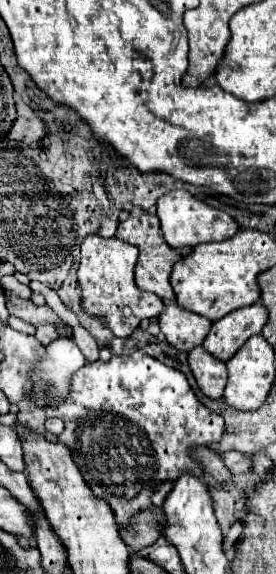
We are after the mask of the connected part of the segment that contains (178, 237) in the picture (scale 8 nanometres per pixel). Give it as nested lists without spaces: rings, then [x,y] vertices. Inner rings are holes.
[[[174,189],[166,195],[162,195],[156,203],[156,209],[158,209],[156,215],[160,219],[162,235],[164,235],[166,243],[174,249],[196,247],[200,243],[210,243],[210,241],[224,241],[238,231],[236,221],[228,213],[194,199],[188,191],[182,191],[182,189]]]

